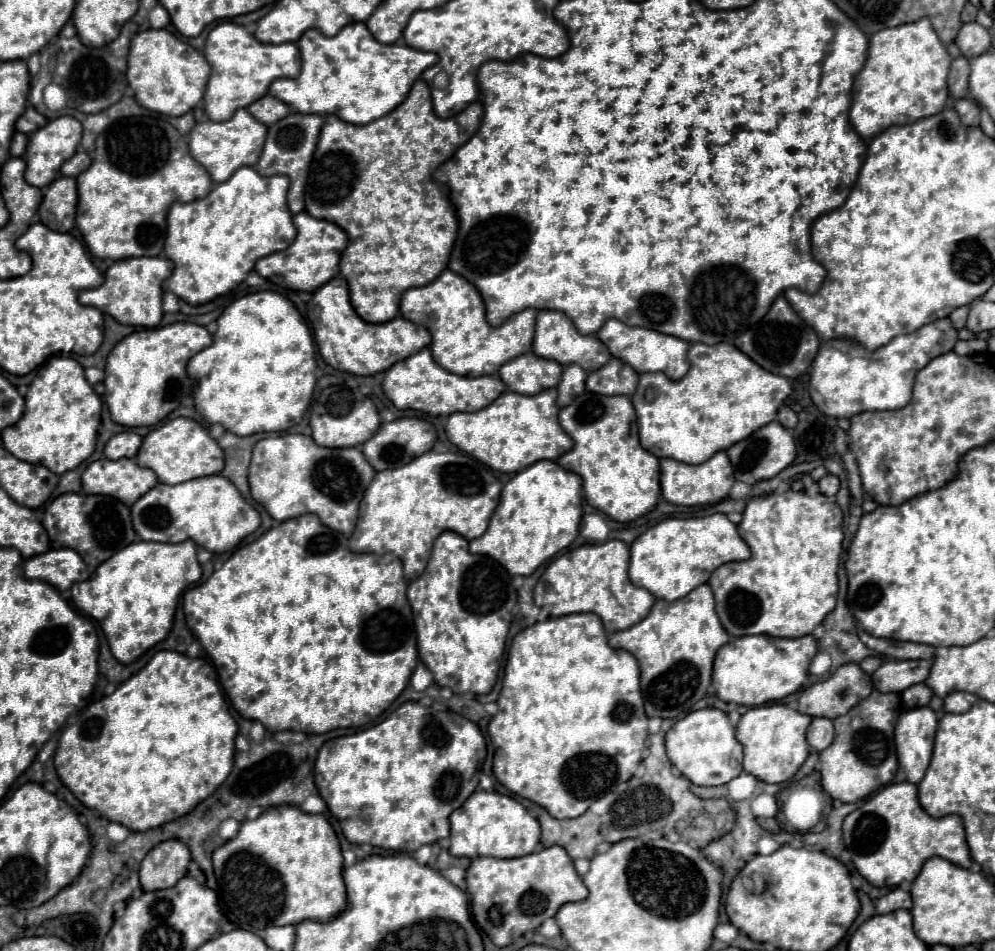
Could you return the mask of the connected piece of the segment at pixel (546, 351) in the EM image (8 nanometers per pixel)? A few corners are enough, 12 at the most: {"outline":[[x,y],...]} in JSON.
{"outline":[[539,311],[535,355],[595,371],[611,359],[561,311]]}

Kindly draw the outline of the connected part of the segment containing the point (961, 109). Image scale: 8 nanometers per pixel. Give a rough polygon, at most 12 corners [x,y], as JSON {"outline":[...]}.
{"outline":[[969,97],[953,107],[965,125],[979,125],[979,107]]}

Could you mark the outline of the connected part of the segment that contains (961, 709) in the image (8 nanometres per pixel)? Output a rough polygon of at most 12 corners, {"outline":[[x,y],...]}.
{"outline":[[953,691],[943,699],[945,713],[965,713],[977,697]]}

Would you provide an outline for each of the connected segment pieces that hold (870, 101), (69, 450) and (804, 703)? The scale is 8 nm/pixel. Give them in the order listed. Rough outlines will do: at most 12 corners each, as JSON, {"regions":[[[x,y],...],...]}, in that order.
{"regions":[[[927,17],[881,29],[853,83],[873,139],[949,97],[949,53]],[[51,357],[3,429],[9,453],[57,475],[97,443],[101,399]],[[855,663],[805,689],[799,711],[835,719],[871,693]]]}

